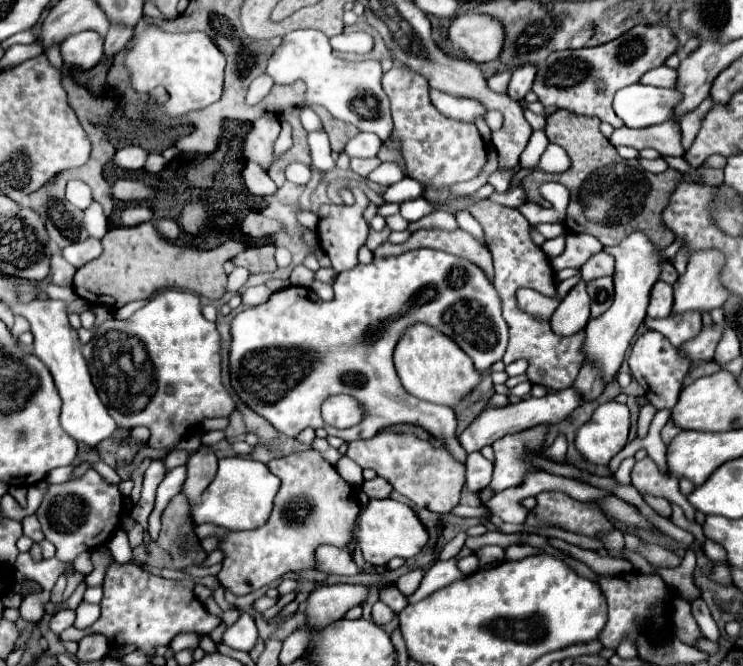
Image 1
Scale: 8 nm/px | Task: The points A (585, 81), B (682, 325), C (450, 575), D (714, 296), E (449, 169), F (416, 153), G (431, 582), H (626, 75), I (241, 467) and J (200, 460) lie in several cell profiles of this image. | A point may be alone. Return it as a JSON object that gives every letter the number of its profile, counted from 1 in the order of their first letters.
{"A":1,"B":2,"C":3,"D":4,"E":5,"F":5,"G":3,"H":1,"I":6,"J":7}

